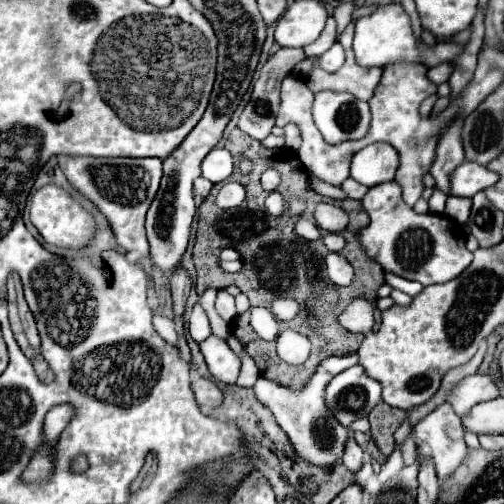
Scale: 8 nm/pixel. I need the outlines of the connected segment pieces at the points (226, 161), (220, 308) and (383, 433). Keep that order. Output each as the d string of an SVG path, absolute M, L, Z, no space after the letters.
M215 147L203 159L203 177L209 179L211 183L225 181L231 177L231 173L233 173L233 157L223 147Z
M219 291L215 307L217 307L217 313L219 313L227 323L231 323L231 321L235 319L235 315L237 315L237 311L235 311L235 301L233 301L233 297L231 297L229 293L225 293L225 291Z
M377 405L371 415L369 415L369 423L371 423L371 435L375 445L379 447L379 453L389 457L395 449L395 439L393 433L401 427L401 423L405 421L407 411L401 409L393 409L389 405Z

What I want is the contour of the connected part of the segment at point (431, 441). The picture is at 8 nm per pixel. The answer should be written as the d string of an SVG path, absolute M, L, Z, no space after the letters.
M449 403L439 405L421 423L417 423L413 433L415 439L431 447L431 459L439 481L451 477L467 455L467 445L463 441L465 429Z

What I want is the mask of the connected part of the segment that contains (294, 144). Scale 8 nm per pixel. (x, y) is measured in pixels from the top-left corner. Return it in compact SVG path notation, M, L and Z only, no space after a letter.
M288 124L284 128L285 147L289 150L296 151L301 145L301 134L294 124Z

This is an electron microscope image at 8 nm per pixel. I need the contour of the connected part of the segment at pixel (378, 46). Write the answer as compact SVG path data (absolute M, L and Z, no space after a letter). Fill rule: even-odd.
M391 3L385 7L379 7L375 13L357 19L355 23L355 41L353 51L357 57L357 63L363 67L387 67L393 63L421 63L425 67L435 67L445 61L453 61L461 51L463 45L457 43L437 43L433 47L419 41L411 29L409 15L403 11L399 3Z

